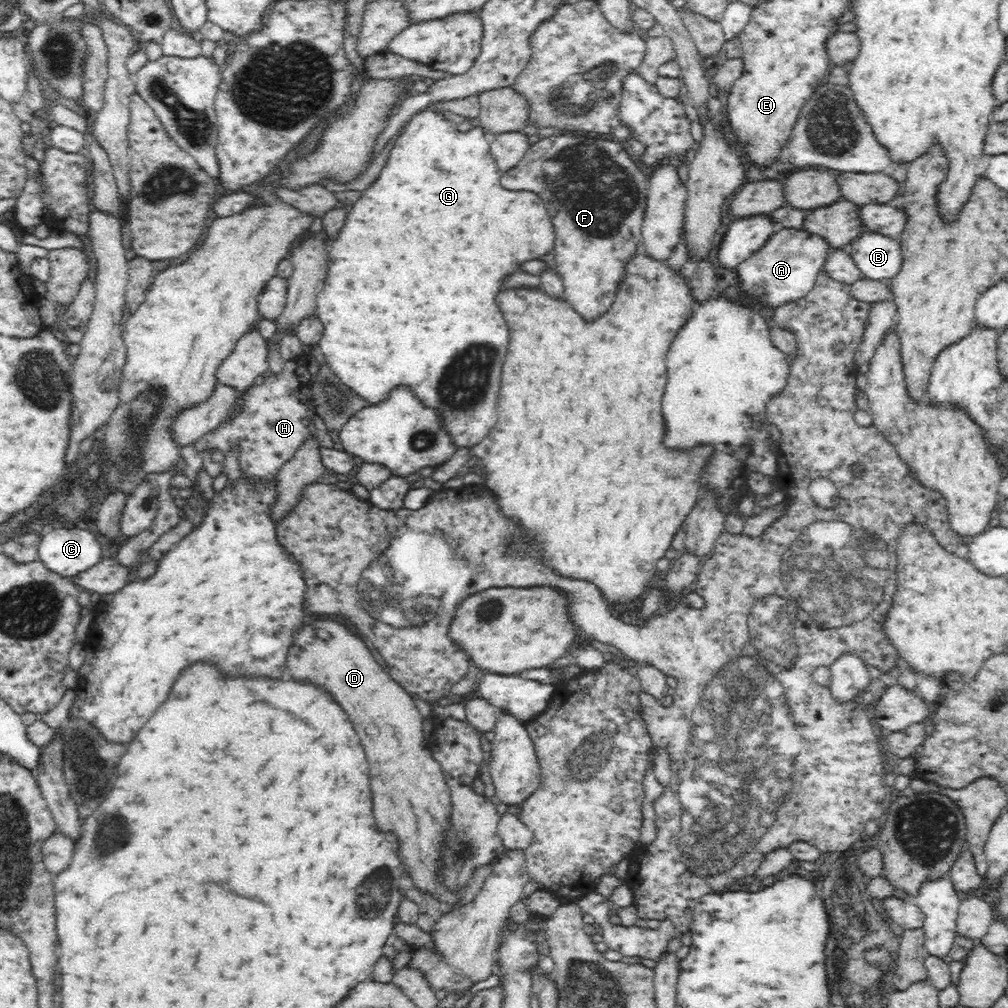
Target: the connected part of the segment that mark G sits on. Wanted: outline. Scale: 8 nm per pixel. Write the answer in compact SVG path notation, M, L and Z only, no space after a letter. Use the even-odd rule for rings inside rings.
M424 109L418 111L405 124L404 130L394 142L393 149L388 154L385 166L374 184L362 192L356 202L350 206L344 226L337 238L328 246L329 264L327 276L323 284L323 290L317 298L318 319L324 325L322 338L319 340L319 355L325 357L336 376L349 386L356 394L360 395L368 404L382 402L388 393L400 384L414 391L414 394L424 405L436 409L440 417L444 418L442 427L450 433L450 439L458 447L473 447L490 432L490 428L496 424L496 400L500 390L500 374L502 374L502 362L508 350L508 325L500 314L494 298L500 292L502 280L517 272L516 268L522 262L539 260L544 254L553 252L555 234L548 216L548 210L540 196L536 192L526 190L506 190L500 186L501 173L489 145L490 137L485 134L482 127L459 127L448 120L442 111ZM468 346L484 346L484 350L466 350Z

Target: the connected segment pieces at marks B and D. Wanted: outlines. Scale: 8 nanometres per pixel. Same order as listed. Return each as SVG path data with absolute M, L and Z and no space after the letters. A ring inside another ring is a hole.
M865 232L847 249L858 269L870 279L892 279L902 269L901 243L889 236Z
M331 619L314 620L310 624L302 625L300 630L293 634L286 668L298 681L306 680L314 685L324 686L324 689L332 692L332 697L338 701L340 708L348 712L370 762L370 790L374 798L376 826L380 830L394 830L400 838L400 858L405 872L405 884L426 891L428 895L434 895L440 903L444 902L454 910L462 891L448 890L437 878L443 863L440 859L440 848L444 846L440 844L442 832L448 828L448 816L452 810L451 794L440 763L430 756L430 738L424 738L423 717L410 693L382 669L374 659L374 651L358 634L353 634L346 626ZM390 752L398 752L406 758L386 758Z

